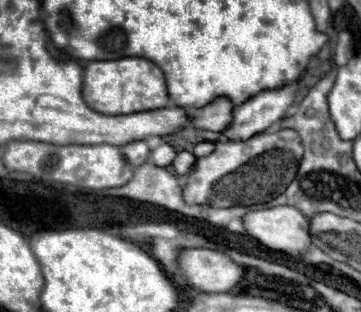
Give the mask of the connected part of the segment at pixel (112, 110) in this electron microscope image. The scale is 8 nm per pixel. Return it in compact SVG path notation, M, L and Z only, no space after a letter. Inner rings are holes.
M145 58L91 61L84 66L83 100L89 108L101 114L133 114L143 110L157 110L169 104L165 78L161 68Z

